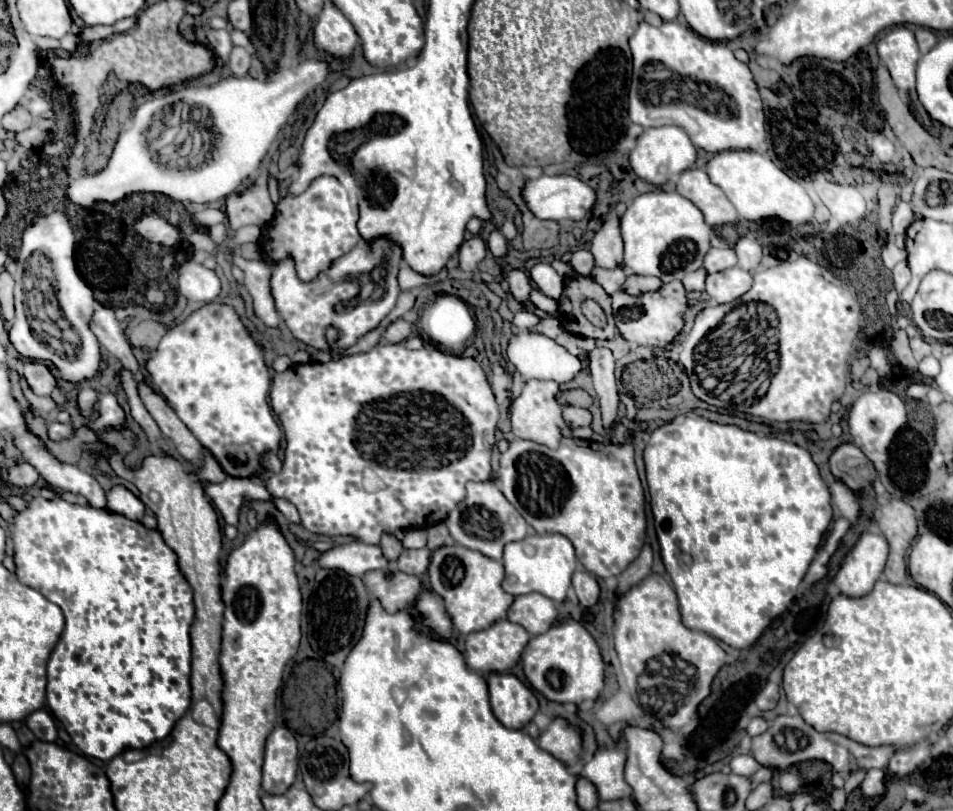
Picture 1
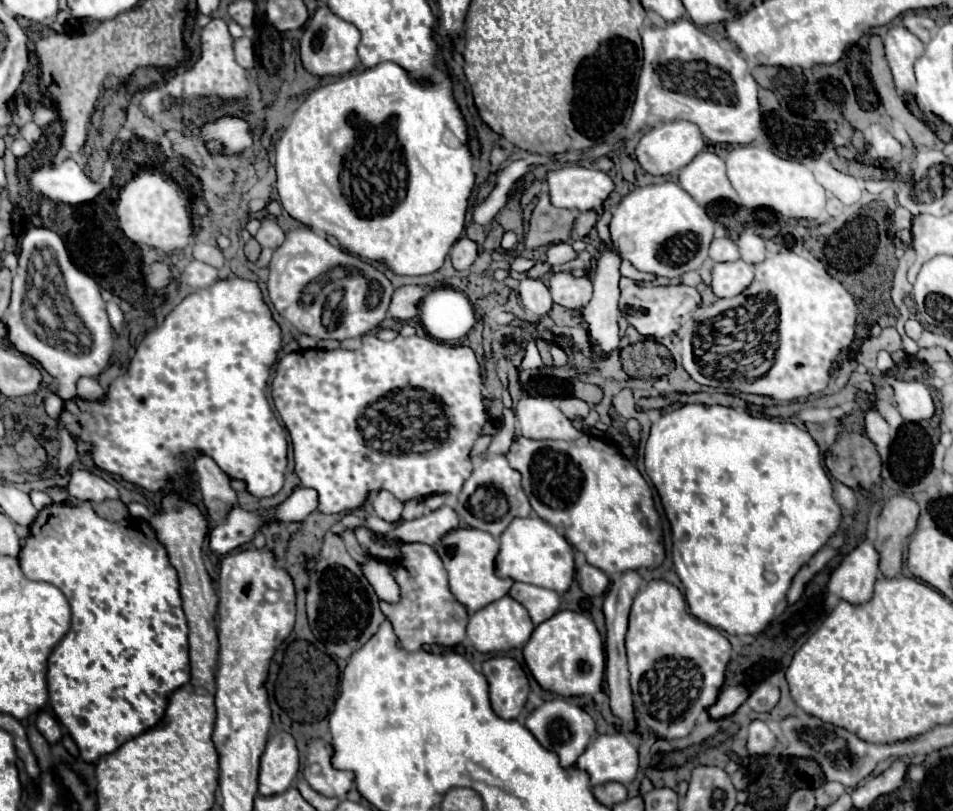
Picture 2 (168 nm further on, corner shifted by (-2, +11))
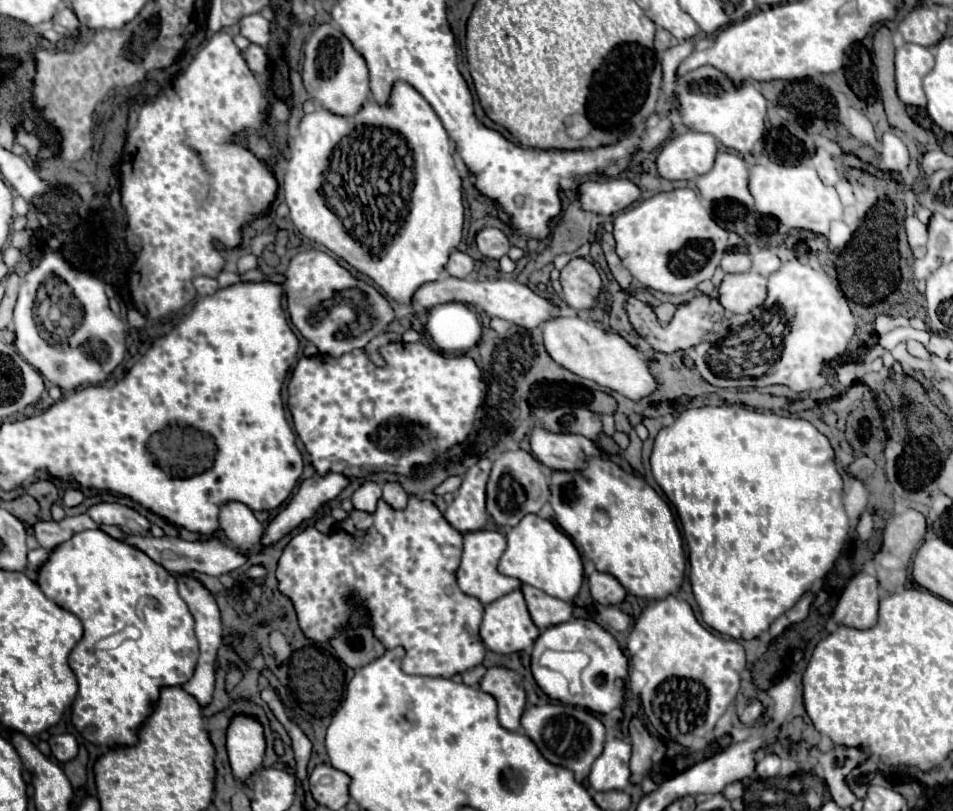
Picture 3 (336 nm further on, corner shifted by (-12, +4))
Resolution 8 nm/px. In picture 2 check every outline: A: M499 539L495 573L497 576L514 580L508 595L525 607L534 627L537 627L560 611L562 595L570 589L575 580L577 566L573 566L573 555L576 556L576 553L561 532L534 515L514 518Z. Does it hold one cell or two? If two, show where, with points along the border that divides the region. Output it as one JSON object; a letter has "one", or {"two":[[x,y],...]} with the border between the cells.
{"A":{"two":[[514,581],[524,581],[541,587],[547,587],[561,595]]}}

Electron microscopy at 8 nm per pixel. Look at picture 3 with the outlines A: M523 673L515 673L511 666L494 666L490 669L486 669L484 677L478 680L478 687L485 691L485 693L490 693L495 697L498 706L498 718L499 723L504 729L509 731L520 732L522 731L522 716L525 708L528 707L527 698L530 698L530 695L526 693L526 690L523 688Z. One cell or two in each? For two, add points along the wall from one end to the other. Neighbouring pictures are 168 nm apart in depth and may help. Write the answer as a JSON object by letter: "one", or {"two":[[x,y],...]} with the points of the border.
{"A":"one"}

